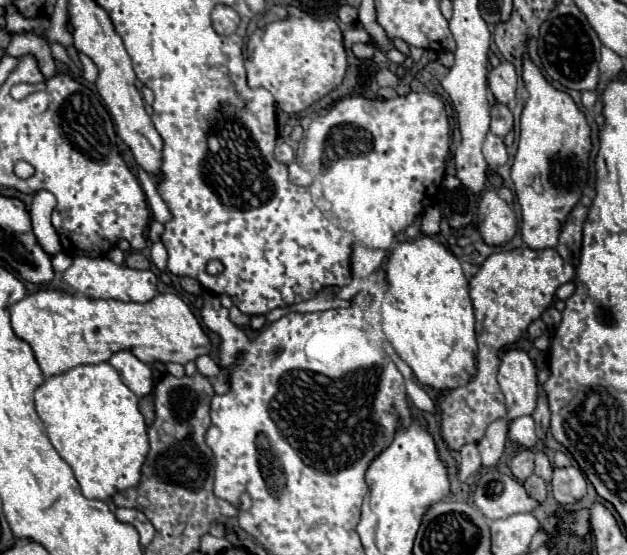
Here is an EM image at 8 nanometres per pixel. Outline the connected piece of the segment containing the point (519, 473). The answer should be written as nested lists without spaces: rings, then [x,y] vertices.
[[[532,450],[518,452],[510,462],[510,470],[518,482],[524,482],[534,472],[534,452]]]

